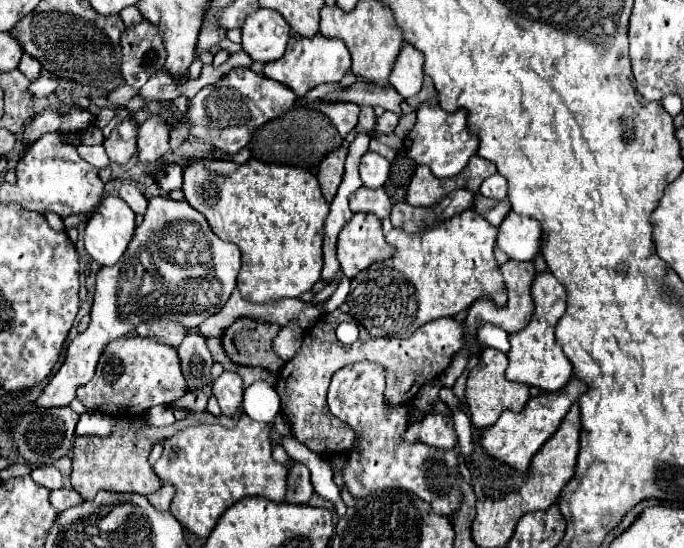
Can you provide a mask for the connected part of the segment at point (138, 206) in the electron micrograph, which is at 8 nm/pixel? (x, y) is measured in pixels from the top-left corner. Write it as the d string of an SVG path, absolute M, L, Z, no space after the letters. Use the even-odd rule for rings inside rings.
M131 183L121 185L119 197L121 197L135 213L141 213L141 215L145 213L145 209L147 209L147 199L145 199L145 195L143 195L135 185L131 185Z

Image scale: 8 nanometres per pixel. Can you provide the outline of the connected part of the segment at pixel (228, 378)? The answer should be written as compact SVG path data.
M223 371L213 383L213 395L225 417L237 415L243 401L243 379L235 371Z

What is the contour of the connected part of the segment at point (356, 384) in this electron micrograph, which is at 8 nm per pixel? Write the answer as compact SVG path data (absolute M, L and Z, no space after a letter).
M353 363L339 369L331 377L329 385L329 411L347 423L357 439L355 447L347 455L347 465L343 469L343 483L355 499L363 499L373 491L399 487L415 493L419 499L427 501L437 515L453 519L463 503L463 493L459 485L459 457L455 449L437 449L423 443L405 443L403 433L407 429L407 417L411 403L401 407L387 407L385 401L385 369L379 363Z

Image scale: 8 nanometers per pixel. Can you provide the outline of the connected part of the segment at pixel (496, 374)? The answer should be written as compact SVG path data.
M485 349L481 353L479 363L469 371L465 399L467 399L469 413L471 413L471 423L477 429L485 429L491 423L495 423L497 415L503 413L505 409L519 413L525 407L525 403L529 401L529 387L523 385L523 383L507 381L505 379L505 369L507 369L507 355L497 351L497 349Z

